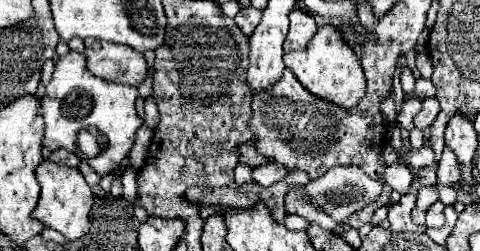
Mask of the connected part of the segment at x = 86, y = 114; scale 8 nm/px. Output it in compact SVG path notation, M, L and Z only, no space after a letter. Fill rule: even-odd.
M68 52L66 56L60 56L56 60L56 68L52 74L52 80L46 84L46 92L42 96L42 108L40 114L44 116L44 146L50 150L66 148L86 160L100 176L114 170L130 152L134 144L134 134L142 126L142 120L136 112L136 98L138 90L122 84L112 84L106 80L100 80L92 76L86 68L84 54ZM86 100L86 102L84 102ZM96 128L100 136L104 138L102 152L94 158L88 158L80 152L76 138L80 130Z

